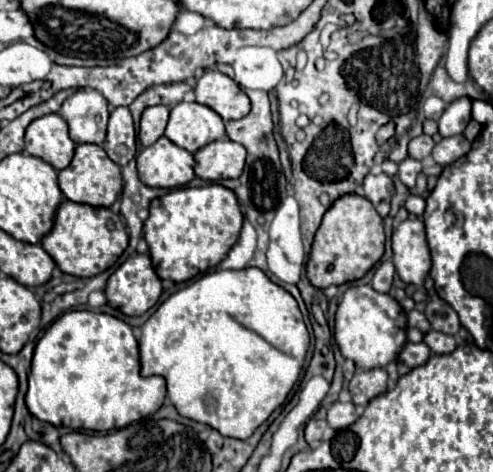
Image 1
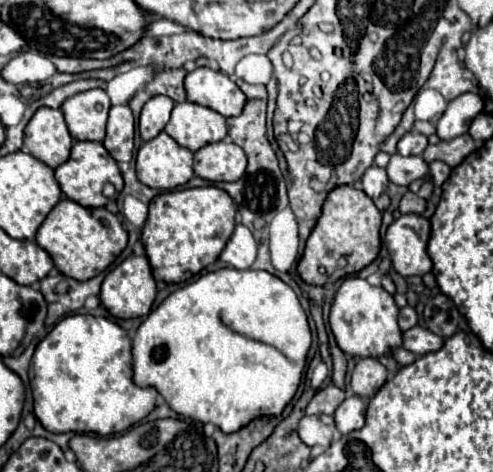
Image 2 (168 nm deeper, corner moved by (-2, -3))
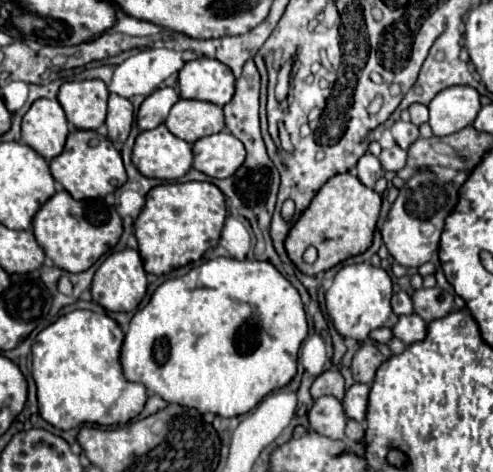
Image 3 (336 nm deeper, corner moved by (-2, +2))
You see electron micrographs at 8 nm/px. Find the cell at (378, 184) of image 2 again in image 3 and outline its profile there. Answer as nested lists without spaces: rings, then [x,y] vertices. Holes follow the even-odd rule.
[[[368,152],[368,154],[364,154],[364,156],[358,160],[356,174],[358,174],[358,180],[360,180],[364,186],[374,188],[376,180],[384,176],[384,170],[382,170],[382,166],[380,166],[380,160]]]

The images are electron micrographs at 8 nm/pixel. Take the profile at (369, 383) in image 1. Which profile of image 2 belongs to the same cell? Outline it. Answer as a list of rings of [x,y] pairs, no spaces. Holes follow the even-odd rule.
[[[366,357],[356,363],[350,381],[356,395],[370,399],[384,383],[386,383],[386,367],[378,359]]]

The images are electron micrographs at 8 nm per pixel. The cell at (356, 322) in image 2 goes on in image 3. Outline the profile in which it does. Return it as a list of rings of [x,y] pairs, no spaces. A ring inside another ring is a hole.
[[[372,264],[344,266],[334,276],[334,282],[325,294],[326,311],[334,328],[342,338],[354,338],[356,342],[364,342],[368,334],[376,328],[382,326],[394,328],[398,316],[392,312],[390,300],[392,300],[390,276],[382,268],[374,268]]]

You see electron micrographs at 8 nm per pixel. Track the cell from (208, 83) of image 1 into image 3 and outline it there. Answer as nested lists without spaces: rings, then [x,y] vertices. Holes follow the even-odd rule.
[[[202,56],[184,64],[180,70],[178,86],[182,98],[194,98],[224,106],[234,96],[236,78],[226,64]]]

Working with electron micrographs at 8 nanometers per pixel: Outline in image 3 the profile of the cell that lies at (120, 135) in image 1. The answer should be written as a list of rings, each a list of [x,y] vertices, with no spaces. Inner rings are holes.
[[[110,94],[106,130],[108,130],[108,138],[114,142],[114,146],[122,146],[126,142],[130,128],[132,128],[132,120],[134,120],[132,104],[118,94]]]

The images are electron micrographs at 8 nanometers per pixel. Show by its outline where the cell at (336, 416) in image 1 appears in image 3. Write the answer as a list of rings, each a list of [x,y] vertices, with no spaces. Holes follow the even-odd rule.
[[[354,384],[350,390],[346,390],[342,408],[348,418],[352,418],[356,422],[364,422],[366,406],[368,406],[368,392],[370,392],[370,388],[366,384]]]

